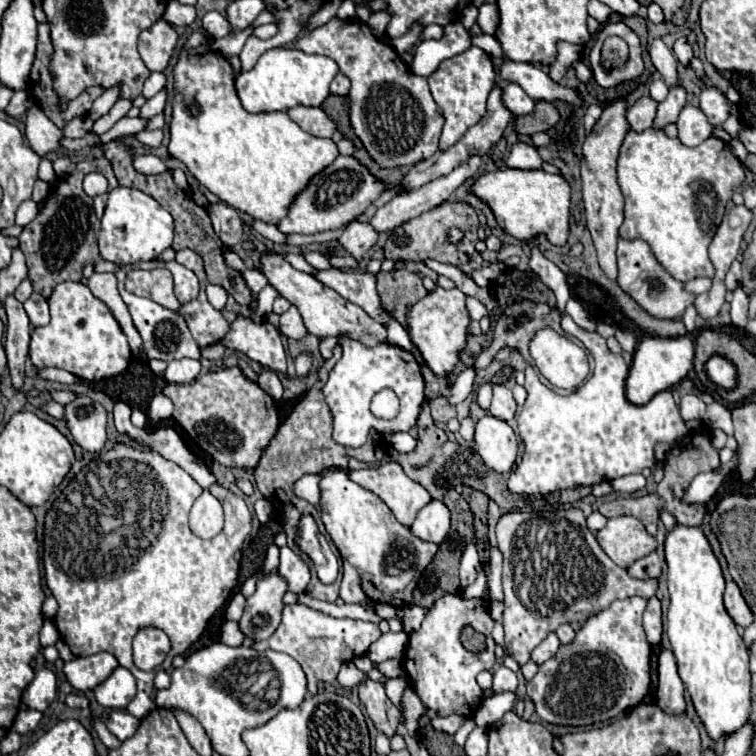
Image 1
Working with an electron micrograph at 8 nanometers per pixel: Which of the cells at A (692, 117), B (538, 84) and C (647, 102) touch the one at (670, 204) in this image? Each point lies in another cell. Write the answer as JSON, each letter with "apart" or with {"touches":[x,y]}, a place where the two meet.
{"A":{"touches":[692,146]},"B":"apart","C":{"touches":[640,131]}}

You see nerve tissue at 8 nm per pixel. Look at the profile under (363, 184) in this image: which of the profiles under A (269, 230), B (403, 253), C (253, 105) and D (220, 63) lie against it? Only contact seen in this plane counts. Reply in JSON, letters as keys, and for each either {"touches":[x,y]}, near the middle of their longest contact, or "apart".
{"A":{"touches":[280,230]},"B":"apart","C":"apart","D":{"touches":[305,187]}}

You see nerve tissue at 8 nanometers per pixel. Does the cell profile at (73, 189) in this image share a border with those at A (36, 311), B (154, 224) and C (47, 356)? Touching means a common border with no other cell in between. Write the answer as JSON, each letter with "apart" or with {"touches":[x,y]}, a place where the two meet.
{"A":{"touches":[40,294]},"B":{"touches":[99,226]},"C":{"touches":[61,283]}}

